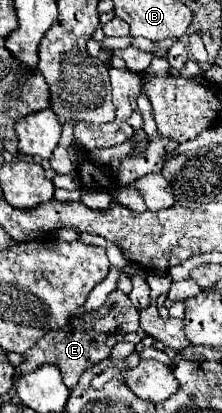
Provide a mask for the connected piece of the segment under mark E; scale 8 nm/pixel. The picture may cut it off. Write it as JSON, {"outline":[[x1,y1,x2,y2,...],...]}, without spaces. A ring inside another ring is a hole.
{"outline":[[114,289,98,311,90,311,86,315,72,317,66,327,62,327,58,331,48,331,30,351,24,353,24,363,20,367,16,367,16,375,24,375,44,363,52,363,52,365,58,365,58,369,64,377,64,385,68,389,72,389,78,383,78,377,82,375,82,371,86,371,88,367,110,357,112,347,118,341,122,341,126,333,132,333,138,329,140,329,138,309,130,303,128,295]]}

